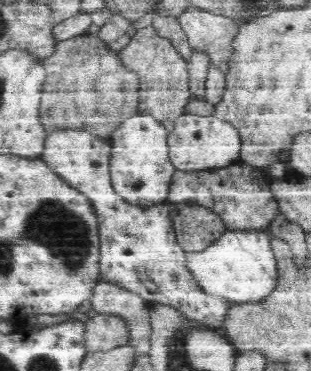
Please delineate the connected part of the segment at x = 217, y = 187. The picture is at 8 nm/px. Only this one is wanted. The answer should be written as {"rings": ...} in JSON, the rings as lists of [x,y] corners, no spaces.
{"rings":[[[240,159],[222,167],[192,171],[177,169],[168,202],[185,202],[210,208],[219,213],[229,231],[268,232],[271,224],[281,216],[271,184],[265,170]]]}

